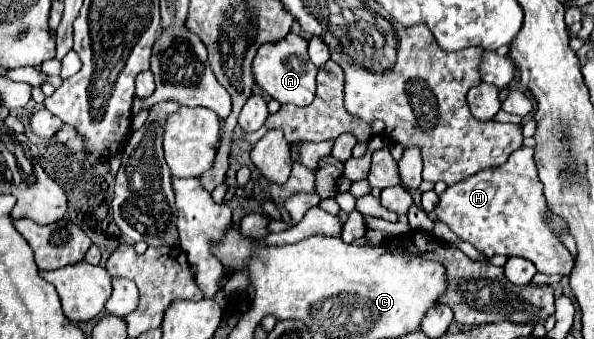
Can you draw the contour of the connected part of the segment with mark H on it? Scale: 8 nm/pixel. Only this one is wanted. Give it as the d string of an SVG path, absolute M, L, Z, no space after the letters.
M517 148L505 164L487 168L449 186L441 194L435 214L459 240L473 244L485 256L521 256L531 260L543 274L569 276L573 268L573 258L561 242L561 236L567 234L569 228L565 228L565 220L547 206L543 184L533 166L533 148Z

